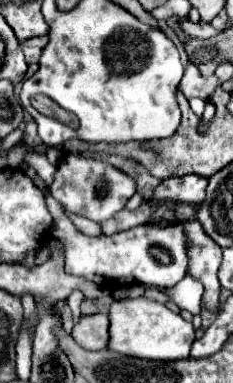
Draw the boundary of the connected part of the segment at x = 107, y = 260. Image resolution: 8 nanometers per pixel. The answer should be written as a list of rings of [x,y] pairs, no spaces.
[[[46,195],[46,205],[54,219],[52,233],[64,245],[66,255],[66,273],[80,275],[97,285],[111,286],[111,281],[118,287],[132,284],[153,284],[162,287],[176,285],[186,275],[186,247],[184,247],[184,233],[180,223],[172,223],[166,227],[158,225],[138,225],[128,231],[120,231],[108,237],[88,237],[76,229],[70,229],[70,219],[60,203]]]

